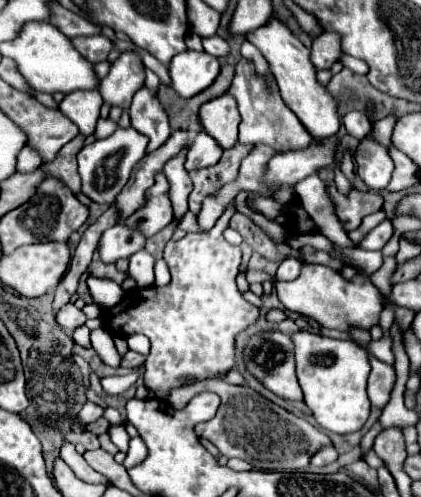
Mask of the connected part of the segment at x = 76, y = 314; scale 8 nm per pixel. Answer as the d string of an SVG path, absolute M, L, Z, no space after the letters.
M66 304L58 314L56 314L56 322L68 330L74 332L78 326L84 326L86 322L86 314L82 310L78 310L74 304Z

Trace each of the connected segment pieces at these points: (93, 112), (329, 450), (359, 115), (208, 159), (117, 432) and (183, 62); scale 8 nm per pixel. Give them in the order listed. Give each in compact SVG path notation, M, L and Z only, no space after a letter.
M88 90L88 92L70 92L66 98L58 104L62 114L66 114L84 136L94 134L96 120L100 116L100 106L102 106L102 96L98 90Z
M322 446L322 448L312 456L310 464L312 464L312 466L326 466L326 464L334 462L336 458L338 458L338 454L336 454L336 450L334 450L332 446Z
M348 112L344 118L342 118L346 130L350 136L354 136L356 140L362 140L370 130L372 130L372 124L368 120L368 116L364 112Z
M198 132L192 138L190 144L190 152L188 152L188 170L196 170L196 168L204 168L204 166L214 166L224 150L220 150L220 144L208 136L206 132Z
M112 426L112 428L110 428L110 438L112 438L112 442L118 446L120 452L126 452L126 450L128 450L130 436L126 434L124 426Z
M186 50L172 58L168 70L172 78L172 88L182 98L192 98L216 80L220 72L220 62L208 52Z

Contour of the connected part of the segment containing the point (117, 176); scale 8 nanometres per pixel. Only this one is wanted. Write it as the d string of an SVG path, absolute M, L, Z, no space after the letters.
M116 128L116 132L110 138L96 140L82 148L78 154L78 166L82 176L82 194L86 194L96 204L112 204L120 190L130 180L132 168L138 164L138 160L144 156L148 146L148 138L144 138L140 132L132 128Z

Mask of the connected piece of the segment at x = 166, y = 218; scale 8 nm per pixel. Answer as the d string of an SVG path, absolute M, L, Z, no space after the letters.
M158 172L156 184L148 190L148 206L144 206L144 210L138 210L136 214L132 214L132 218L128 218L128 222L124 222L124 224L140 228L148 236L154 236L164 226L168 226L174 218L168 190L170 190L170 182L168 182L166 174Z

